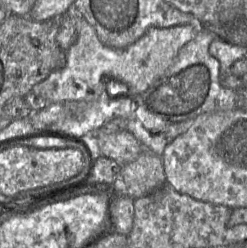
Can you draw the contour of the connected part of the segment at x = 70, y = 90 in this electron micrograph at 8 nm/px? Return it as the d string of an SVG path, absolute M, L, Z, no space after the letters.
M86 19L77 20L77 40L66 51L66 63L49 76L34 86L33 91L45 99L49 104L66 101L93 101L97 100L103 93L103 82L105 78L112 78L124 83L127 88L126 95L137 95L148 89L173 63L178 51L182 46L191 41L197 34L196 25L187 24L169 28L150 28L135 43L125 49L115 49L104 45L99 39L94 28Z

